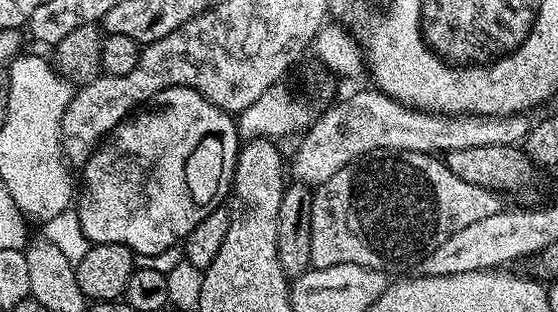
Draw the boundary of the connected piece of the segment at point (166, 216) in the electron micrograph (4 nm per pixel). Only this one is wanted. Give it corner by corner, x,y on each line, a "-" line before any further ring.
167,88
153,96
151,101
139,108
123,120
118,127
109,132
103,140
97,144
92,155
84,161
82,171
84,171
84,193
79,193
75,201
74,209
77,218
81,222
81,230
89,245
93,244
121,244
126,246
138,255
157,256
168,247
179,245
185,236
211,214
213,208
221,207
225,203
224,195
232,192
232,175
236,169
236,155
240,153
242,139
237,132
237,121
229,113
224,112
218,106
214,106
205,98
204,93
199,92
196,88

